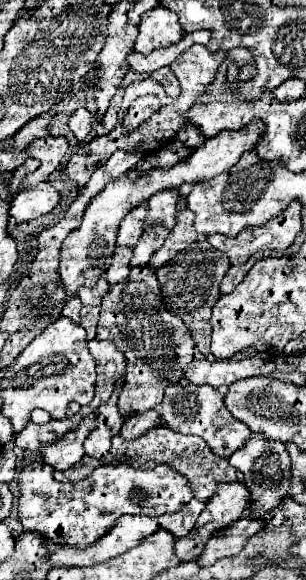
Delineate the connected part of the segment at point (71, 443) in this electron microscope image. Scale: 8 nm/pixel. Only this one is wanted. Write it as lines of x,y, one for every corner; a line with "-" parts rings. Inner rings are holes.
88,415
88,419
80,423
78,431
70,431
60,443
52,447
44,447
42,449
44,463
54,467
56,471
66,471
72,465
76,465
84,457
84,441
96,429
96,425
98,425
98,417

